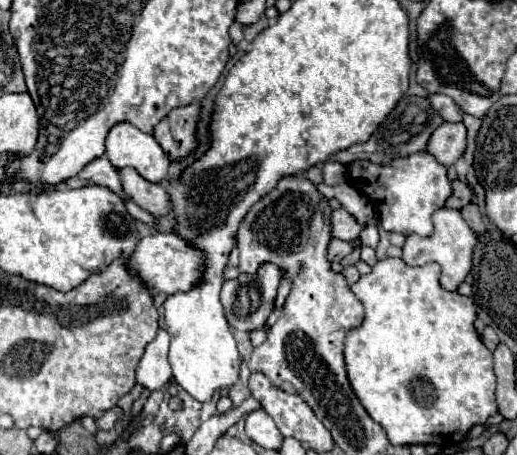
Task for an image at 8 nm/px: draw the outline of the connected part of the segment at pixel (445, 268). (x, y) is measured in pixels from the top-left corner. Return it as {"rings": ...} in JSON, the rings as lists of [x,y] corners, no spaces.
{"rings":[[[442,207],[434,213],[434,233],[430,237],[418,237],[418,235],[406,237],[402,259],[410,267],[420,267],[420,265],[426,265],[426,263],[432,263],[432,261],[438,263],[442,267],[440,285],[446,291],[456,291],[458,285],[466,279],[466,275],[472,269],[474,247],[476,247],[476,233],[466,225],[460,211]]]}

